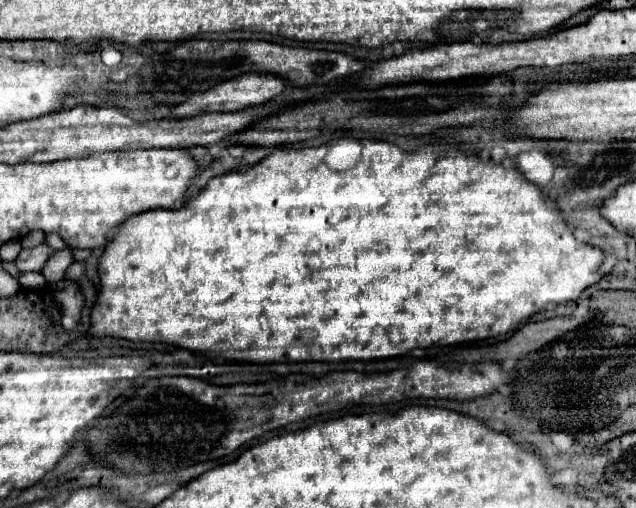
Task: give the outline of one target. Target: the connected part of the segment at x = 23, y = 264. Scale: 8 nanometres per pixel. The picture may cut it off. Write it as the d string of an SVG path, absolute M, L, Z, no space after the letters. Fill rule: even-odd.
M40 244L36 248L24 248L16 258L16 266L20 272L40 272L50 254L52 250L46 244Z

